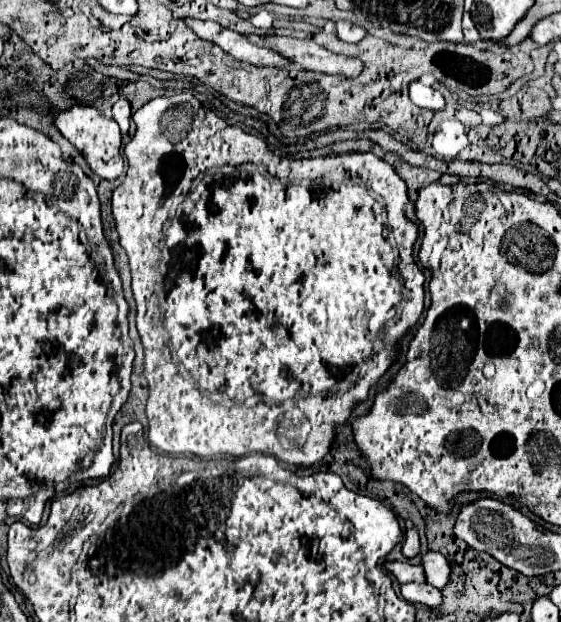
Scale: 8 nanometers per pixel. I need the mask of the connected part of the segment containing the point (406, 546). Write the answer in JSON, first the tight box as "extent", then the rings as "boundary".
{"extent":[403,521,421,559],"boundary":[[[407,521],[407,529],[405,529],[405,539],[403,539],[403,555],[407,559],[417,557],[421,551],[421,541],[419,541],[419,533],[415,529],[415,525],[411,521]]]}

